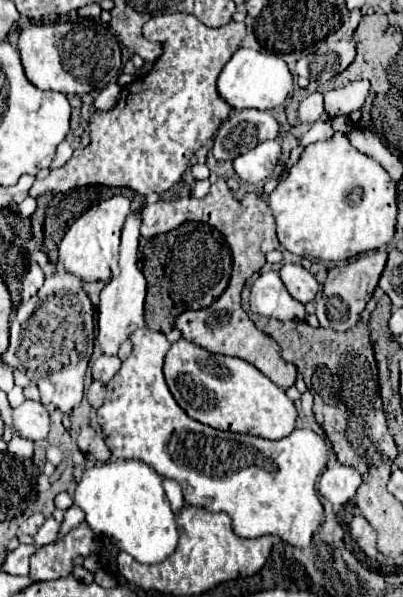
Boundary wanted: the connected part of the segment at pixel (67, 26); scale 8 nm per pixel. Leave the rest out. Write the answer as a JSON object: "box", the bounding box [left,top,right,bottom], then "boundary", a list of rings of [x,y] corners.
{"box":[18,19,122,95],"boundary":[[[96,19],[54,25],[28,25],[20,33],[18,47],[28,81],[38,89],[60,91],[66,95],[86,95],[100,91],[110,81],[114,81],[122,69],[122,55],[116,37],[104,23]]]}

